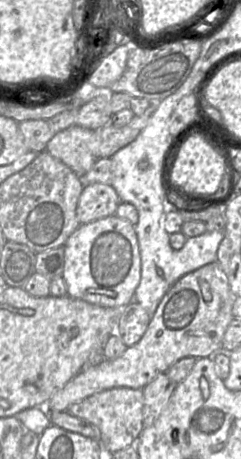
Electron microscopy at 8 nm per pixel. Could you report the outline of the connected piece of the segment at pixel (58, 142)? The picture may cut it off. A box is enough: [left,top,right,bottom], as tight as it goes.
[46,125,99,178]

